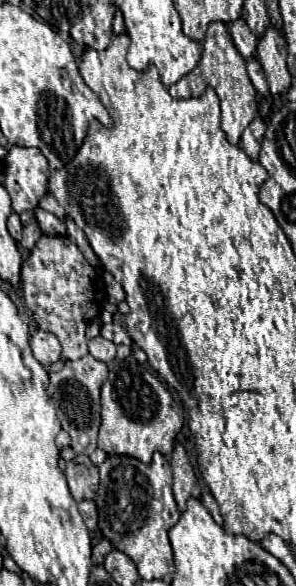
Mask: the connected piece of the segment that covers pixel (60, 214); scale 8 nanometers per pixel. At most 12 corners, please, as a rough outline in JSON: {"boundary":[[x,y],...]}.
{"boundary":[[47,192],[39,206],[43,210],[65,218],[65,210],[59,206],[55,196]]}

